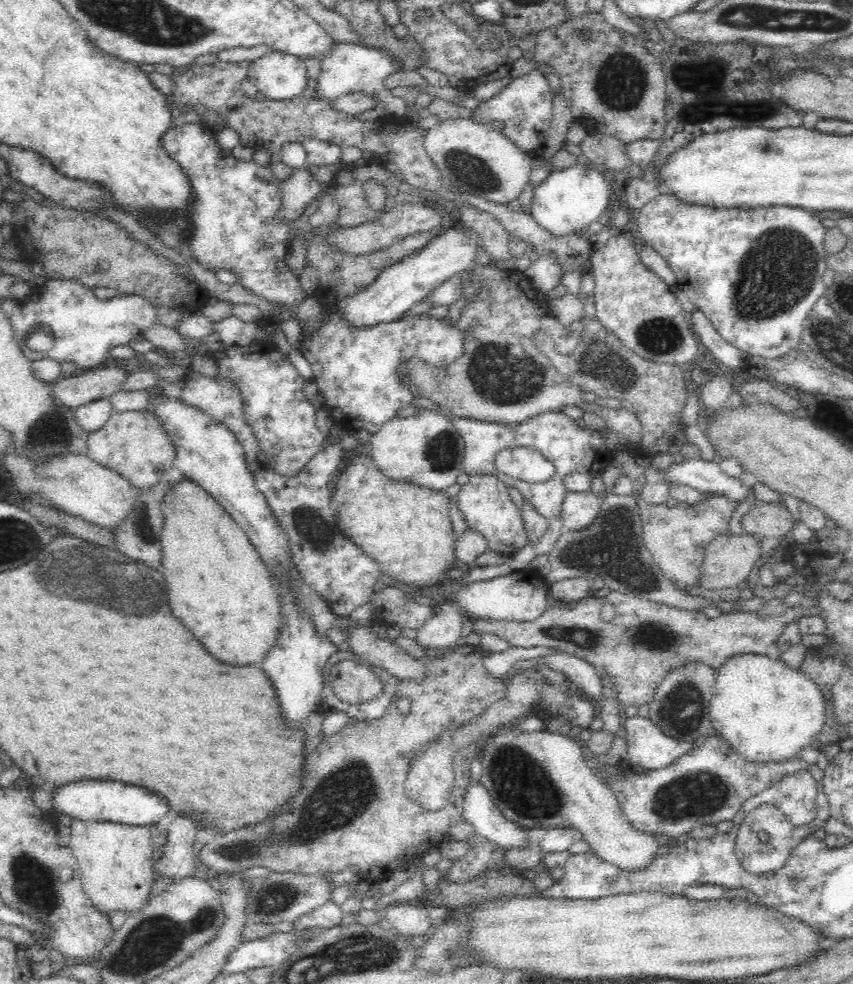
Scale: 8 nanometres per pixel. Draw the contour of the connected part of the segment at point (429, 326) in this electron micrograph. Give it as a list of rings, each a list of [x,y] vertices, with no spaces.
[[[330,314],[330,318],[314,332],[304,336],[304,342],[300,346],[300,352],[304,358],[312,364],[314,376],[312,382],[318,386],[320,394],[324,396],[324,408],[328,416],[332,418],[336,428],[342,428],[346,432],[360,434],[362,430],[376,434],[388,420],[396,418],[396,412],[402,408],[406,410],[414,398],[422,398],[422,390],[412,384],[410,378],[410,362],[418,360],[420,364],[426,364],[430,368],[448,368],[466,352],[466,340],[470,338],[468,318],[432,318],[424,314],[410,314],[402,320],[394,322],[380,322],[374,328],[362,328],[358,332],[350,332],[350,328],[340,320],[340,314]]]

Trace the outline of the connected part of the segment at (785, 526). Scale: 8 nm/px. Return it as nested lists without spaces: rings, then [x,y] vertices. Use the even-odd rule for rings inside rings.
[[[758,502],[742,518],[742,528],[750,536],[780,540],[794,530],[794,516],[782,504]]]

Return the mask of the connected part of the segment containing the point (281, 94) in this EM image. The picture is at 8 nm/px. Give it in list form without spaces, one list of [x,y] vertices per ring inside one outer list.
[[[268,52],[250,64],[248,80],[258,86],[268,100],[290,100],[308,88],[308,72],[302,58],[294,54]]]

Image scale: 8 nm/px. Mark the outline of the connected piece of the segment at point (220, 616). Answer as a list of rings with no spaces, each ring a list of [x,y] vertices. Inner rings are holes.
[[[186,476],[182,480],[178,480],[174,486],[170,486],[168,498],[162,500],[162,520],[164,520],[164,526],[162,526],[162,536],[160,536],[160,562],[162,562],[162,568],[164,568],[162,578],[164,578],[164,584],[168,586],[168,600],[170,600],[170,608],[174,612],[174,616],[200,640],[200,644],[210,654],[218,656],[218,660],[226,660],[228,664],[256,664],[256,662],[262,662],[262,656],[266,654],[266,650],[270,648],[270,644],[274,642],[276,632],[278,632],[278,594],[274,590],[270,572],[262,564],[262,560],[260,560],[256,548],[252,546],[250,538],[238,528],[232,514],[206,488],[202,488],[200,484],[196,484],[194,480],[186,478]]]

